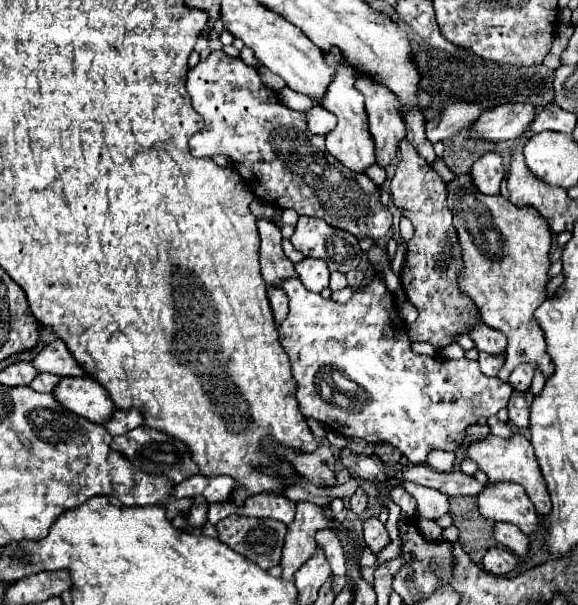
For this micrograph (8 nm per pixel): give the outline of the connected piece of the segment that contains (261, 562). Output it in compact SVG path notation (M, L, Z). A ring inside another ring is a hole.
M230 514L228 518L224 518L216 524L216 532L218 532L218 540L222 540L234 552L252 560L254 564L258 564L262 570L268 570L280 562L280 554L282 554L282 546L284 546L284 534L286 534L286 526L280 520L248 518L248 516Z

